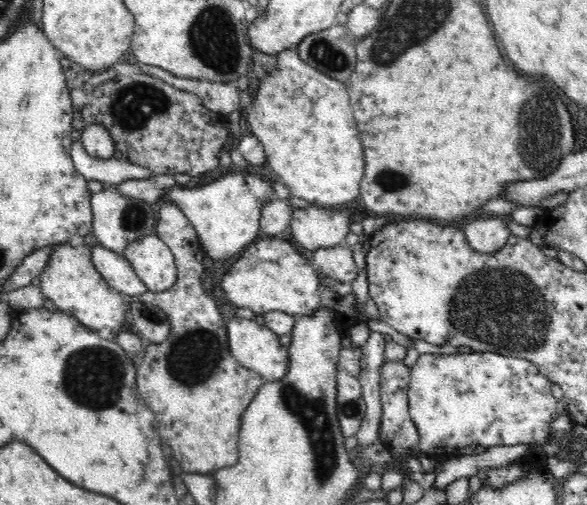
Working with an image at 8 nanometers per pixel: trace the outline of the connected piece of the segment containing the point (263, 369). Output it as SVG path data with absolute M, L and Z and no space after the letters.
M230 318L226 324L228 333L228 349L232 357L244 368L257 372L265 381L282 380L288 372L288 349L279 335L266 325L256 324L255 320L246 318Z

